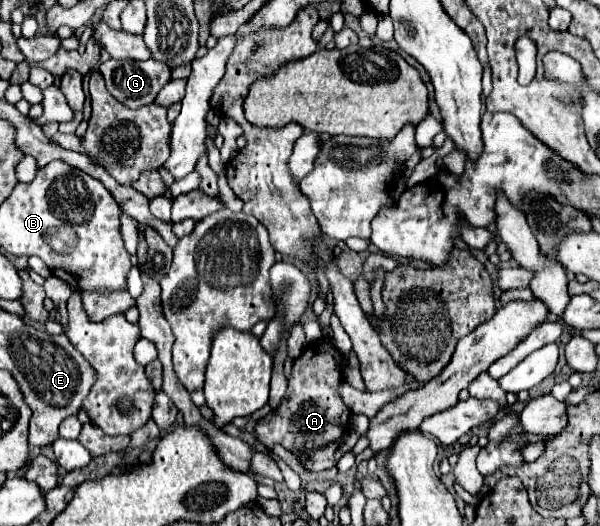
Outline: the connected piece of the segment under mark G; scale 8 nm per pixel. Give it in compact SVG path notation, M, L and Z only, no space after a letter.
M108 60L100 66L108 92L128 108L152 104L164 84L170 82L172 68L160 60Z

